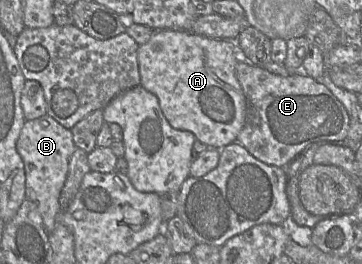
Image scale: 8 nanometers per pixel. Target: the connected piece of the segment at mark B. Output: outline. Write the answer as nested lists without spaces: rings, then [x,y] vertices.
[[[48,114],[26,120],[17,139],[16,149],[24,163],[26,198],[36,204],[44,228],[49,234],[53,231],[56,222],[61,221],[59,198],[67,178],[69,160],[76,149],[72,131]]]

